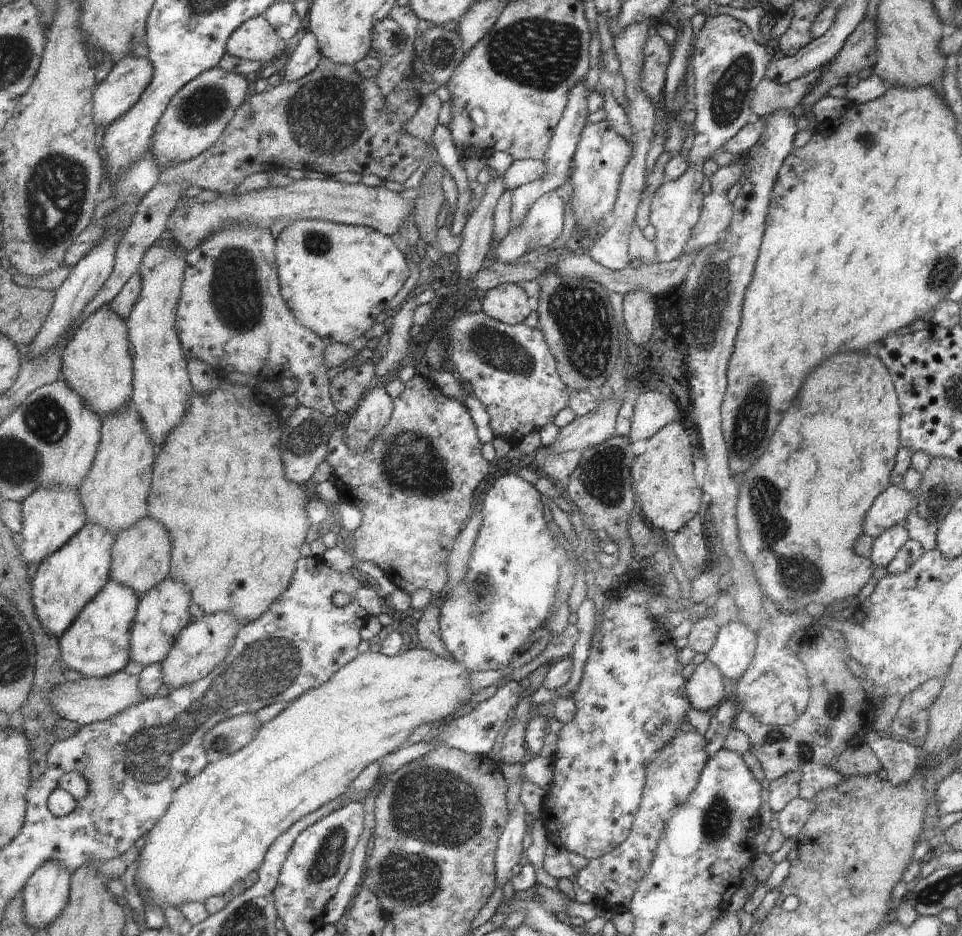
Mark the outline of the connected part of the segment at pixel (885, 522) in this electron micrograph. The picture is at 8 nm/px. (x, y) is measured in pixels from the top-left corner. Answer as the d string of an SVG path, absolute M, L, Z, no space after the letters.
M890 484L871 503L863 518L861 532L874 539L893 526L903 526L907 514L916 510L915 493Z

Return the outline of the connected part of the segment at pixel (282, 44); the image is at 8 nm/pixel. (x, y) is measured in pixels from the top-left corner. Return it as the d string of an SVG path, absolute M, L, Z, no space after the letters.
M263 15L244 22L230 37L227 50L241 60L266 66L292 47L293 43L283 40Z

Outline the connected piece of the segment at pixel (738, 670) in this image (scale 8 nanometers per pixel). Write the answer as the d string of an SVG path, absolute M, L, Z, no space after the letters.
M739 619L719 623L713 646L706 657L719 668L719 672L733 684L753 658L756 632L751 632Z

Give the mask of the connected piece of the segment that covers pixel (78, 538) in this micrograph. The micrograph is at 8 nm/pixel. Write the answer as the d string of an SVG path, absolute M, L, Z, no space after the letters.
M86 522L76 536L61 550L45 558L32 579L33 604L43 628L61 638L80 616L81 610L105 588L112 571L112 552L116 537L103 526Z

